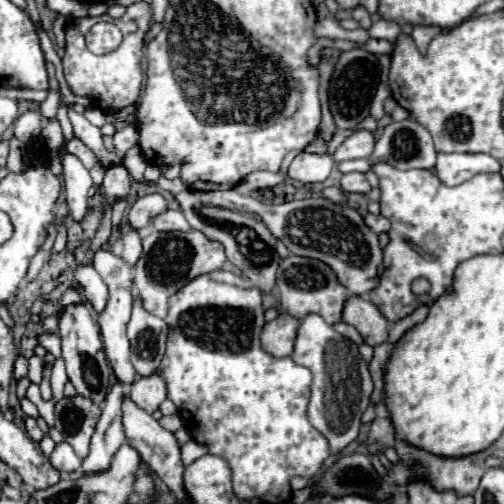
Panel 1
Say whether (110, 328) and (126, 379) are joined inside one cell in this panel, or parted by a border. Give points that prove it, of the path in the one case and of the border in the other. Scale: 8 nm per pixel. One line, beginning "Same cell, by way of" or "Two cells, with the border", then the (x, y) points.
Same cell, by way of (119, 354)

